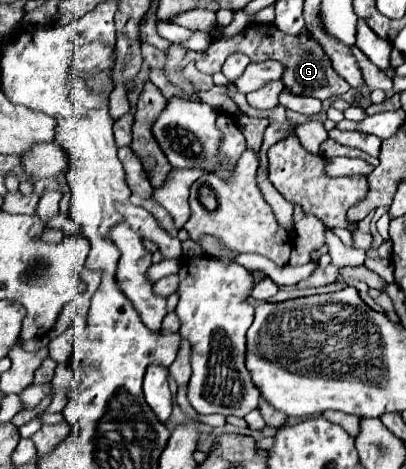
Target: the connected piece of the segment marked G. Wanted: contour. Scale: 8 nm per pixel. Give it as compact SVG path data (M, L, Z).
M249 24L235 36L215 38L207 46L205 58L197 60L195 66L197 66L197 70L201 70L205 74L215 74L221 70L225 58L233 52L241 52L241 54L249 56L251 62L263 62L263 60L281 62L285 68L281 82L285 84L285 88L291 94L297 94L297 96L313 96L313 98L325 100L325 98L341 96L349 90L349 84L345 80L341 80L341 76L333 70L331 60L327 58L327 54L319 46L319 42L303 36L303 32L299 36L289 36L289 34L281 34L281 30L277 30L273 24Z

